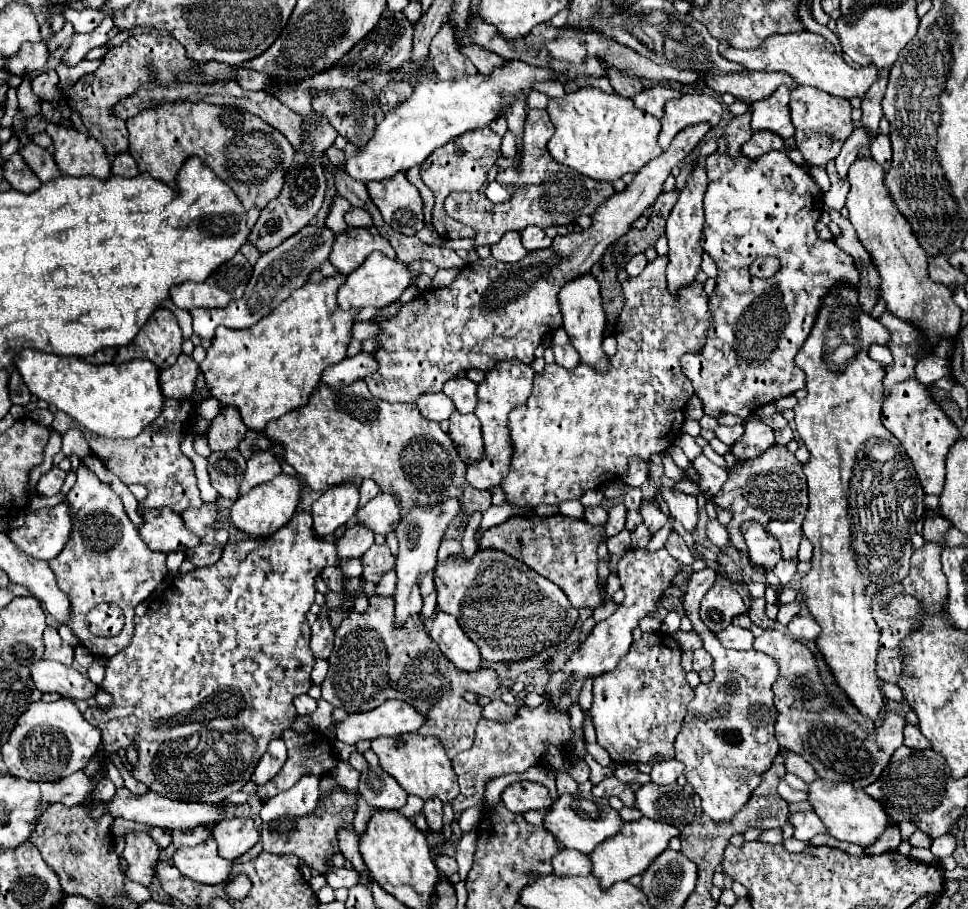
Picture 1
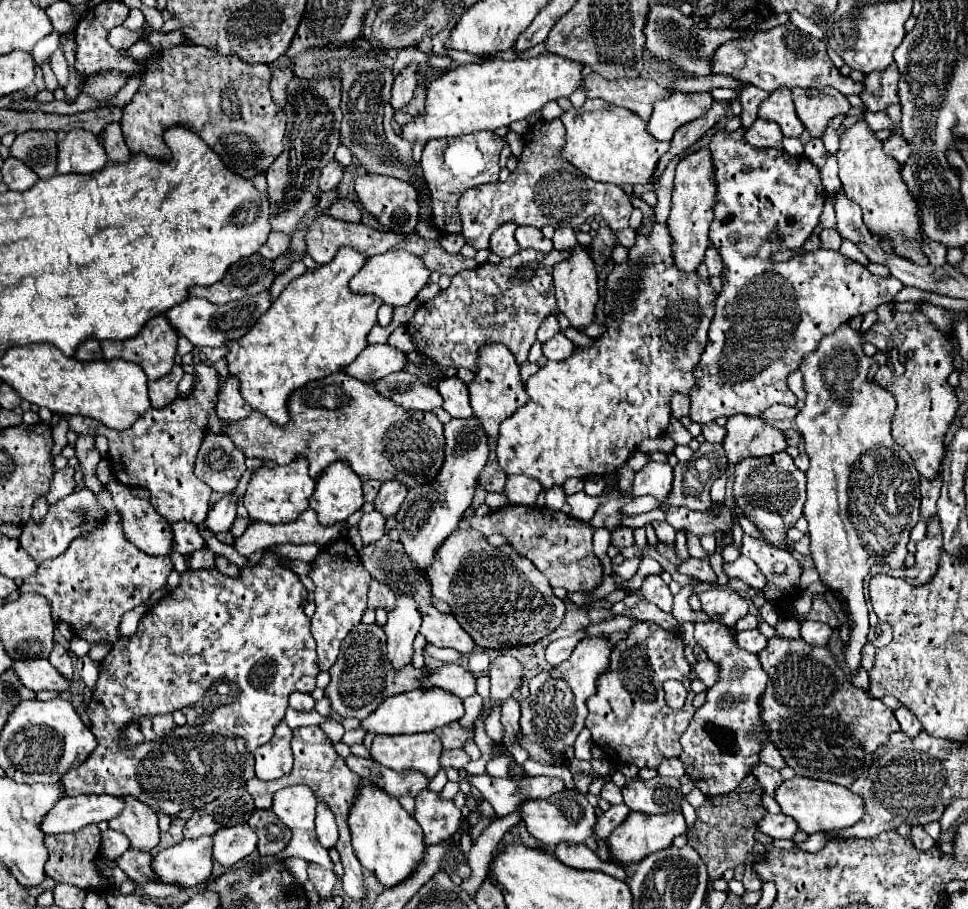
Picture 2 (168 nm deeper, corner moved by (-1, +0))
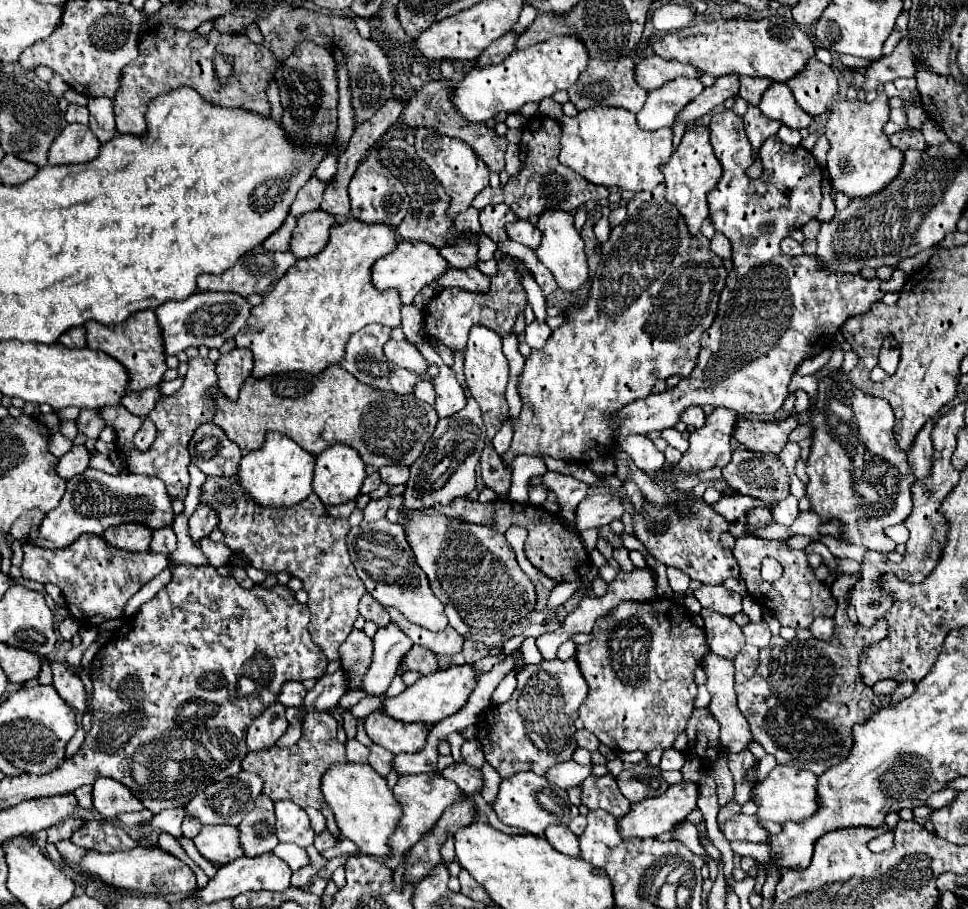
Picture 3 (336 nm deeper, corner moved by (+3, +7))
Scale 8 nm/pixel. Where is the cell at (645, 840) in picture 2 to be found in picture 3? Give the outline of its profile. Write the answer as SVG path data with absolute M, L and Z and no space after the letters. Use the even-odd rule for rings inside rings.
M682 782L682 784L670 786L662 796L656 796L656 798L632 804L630 812L618 818L618 832L620 832L620 836L624 840L656 838L662 832L672 830L680 820L684 820L696 808L696 800L698 800L698 792L696 790L698 790L696 782Z

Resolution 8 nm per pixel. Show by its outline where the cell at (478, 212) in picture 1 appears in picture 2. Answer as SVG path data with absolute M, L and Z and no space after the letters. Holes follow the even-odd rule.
M560 119L536 121L524 135L524 151L518 159L516 171L504 183L486 183L468 189L458 211L462 215L466 243L474 249L488 249L488 239L506 221L532 227L570 227L578 229L588 217L602 215L612 229L626 229L632 213L632 203L624 195L622 187L610 183L596 183L582 175L562 157L564 147L564 125Z

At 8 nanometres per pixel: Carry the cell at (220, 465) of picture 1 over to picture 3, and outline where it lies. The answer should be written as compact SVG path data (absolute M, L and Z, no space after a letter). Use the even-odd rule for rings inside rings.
M214 422L198 426L188 448L192 464L198 466L206 476L238 476L242 450L238 448L238 444L226 438L226 432Z

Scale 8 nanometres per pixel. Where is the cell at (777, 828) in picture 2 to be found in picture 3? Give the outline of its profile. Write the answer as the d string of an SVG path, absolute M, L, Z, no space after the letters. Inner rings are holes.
M736 814L734 818L726 820L720 830L724 832L726 840L750 840L750 842L760 842L770 838L770 832L760 824L760 818L754 816L744 816Z

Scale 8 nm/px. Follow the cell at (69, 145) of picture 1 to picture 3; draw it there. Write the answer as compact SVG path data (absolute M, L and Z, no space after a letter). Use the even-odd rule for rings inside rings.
M68 124L52 142L48 164L80 164L98 156L100 142L84 124Z

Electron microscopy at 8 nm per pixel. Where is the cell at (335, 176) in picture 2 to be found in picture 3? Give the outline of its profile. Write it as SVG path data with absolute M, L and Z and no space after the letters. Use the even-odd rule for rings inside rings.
M312 176L312 178L302 186L302 190L296 194L296 200L294 200L292 208L290 208L292 214L294 214L294 216L302 216L304 212L318 210L324 190L326 190L326 182L322 182L318 176Z

